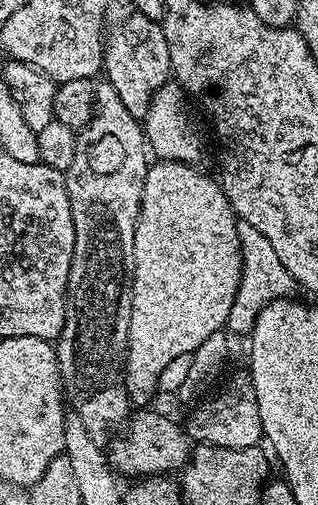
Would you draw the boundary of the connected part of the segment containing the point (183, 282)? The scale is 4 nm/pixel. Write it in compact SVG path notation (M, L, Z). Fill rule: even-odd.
M160 160L149 167L146 174L146 182L142 190L142 202L140 203L140 213L138 222L134 230L134 262L132 263L132 313L130 314L130 326L128 327L128 354L124 357L122 369L122 379L128 399L133 405L144 406L152 395L157 395L159 389L159 379L166 366L174 362L174 358L180 354L190 354L196 351L210 334L221 331L225 327L228 315L236 308L236 295L240 289L240 272L244 269L244 259L240 253L240 229L238 227L238 217L233 212L226 194L220 189L219 183L212 180L204 172L199 172L199 167L190 164L179 164L176 160Z

